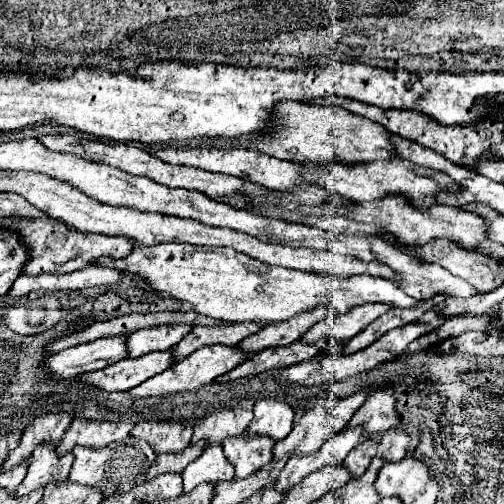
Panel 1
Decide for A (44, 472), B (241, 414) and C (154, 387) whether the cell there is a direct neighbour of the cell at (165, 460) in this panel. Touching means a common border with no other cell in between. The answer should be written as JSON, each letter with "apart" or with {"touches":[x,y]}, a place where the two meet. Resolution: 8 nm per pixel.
{"A":"apart","B":{"touches":[199,441]},"C":"apart"}

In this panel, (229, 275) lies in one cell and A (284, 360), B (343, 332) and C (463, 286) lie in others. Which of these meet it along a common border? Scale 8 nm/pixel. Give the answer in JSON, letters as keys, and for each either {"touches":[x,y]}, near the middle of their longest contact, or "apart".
{"A":"apart","B":{"touches":[358,306]},"C":{"touches":[406,292]}}

